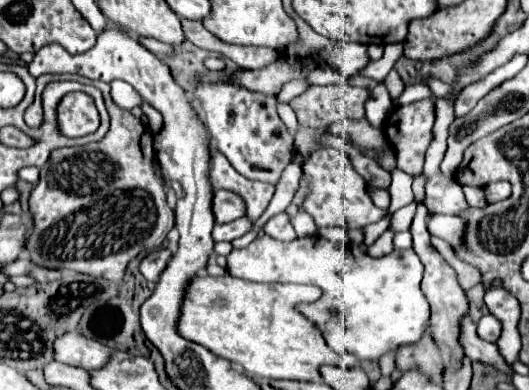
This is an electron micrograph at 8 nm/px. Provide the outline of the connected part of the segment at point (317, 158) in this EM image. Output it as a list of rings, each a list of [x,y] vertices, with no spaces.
[[[328,147],[312,153],[304,165],[306,173],[312,177],[312,191],[308,199],[304,201],[304,209],[314,217],[318,227],[342,227],[344,231],[350,229],[360,229],[368,223],[376,223],[384,219],[384,211],[380,211],[368,191],[366,191],[366,181],[362,175],[358,175],[346,157],[346,153]]]

